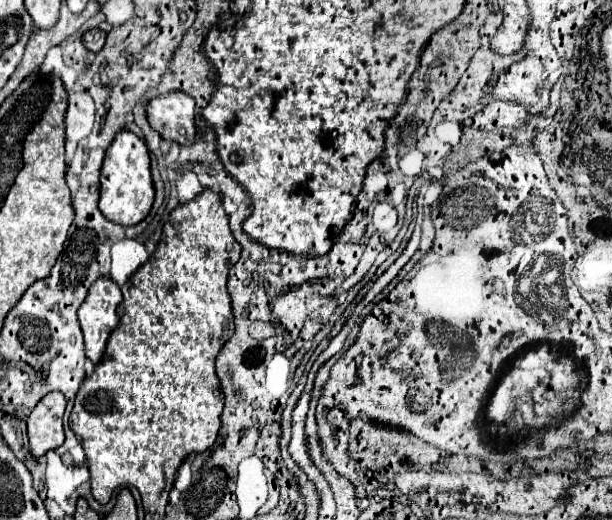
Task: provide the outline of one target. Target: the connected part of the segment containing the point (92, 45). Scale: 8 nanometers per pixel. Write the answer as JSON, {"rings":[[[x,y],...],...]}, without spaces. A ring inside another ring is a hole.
{"rings":[[[91,29],[83,35],[83,45],[93,53],[97,53],[103,47],[103,43],[105,43],[105,31],[101,29]]]}

